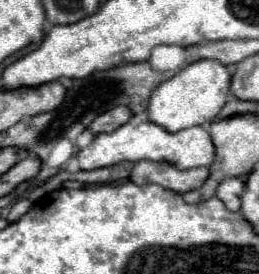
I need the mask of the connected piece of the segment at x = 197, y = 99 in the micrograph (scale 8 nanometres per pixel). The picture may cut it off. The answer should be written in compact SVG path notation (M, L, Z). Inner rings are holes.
M199 59L183 67L177 75L163 81L149 99L149 121L161 125L169 133L177 133L181 129L203 125L205 121L213 121L221 111L229 97L231 87L231 69L215 59Z

